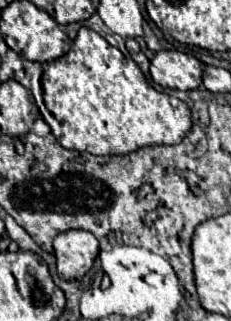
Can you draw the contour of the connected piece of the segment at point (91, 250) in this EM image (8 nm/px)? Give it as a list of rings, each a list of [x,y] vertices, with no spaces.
[[[68,230],[56,236],[54,256],[58,276],[64,280],[80,280],[94,264],[100,252],[98,240],[86,230]]]

